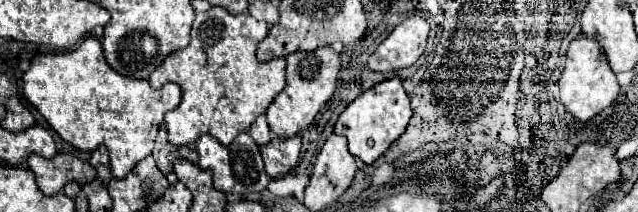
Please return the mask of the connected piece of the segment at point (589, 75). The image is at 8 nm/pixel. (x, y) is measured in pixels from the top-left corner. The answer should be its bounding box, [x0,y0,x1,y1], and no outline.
[559,37,619,121]

